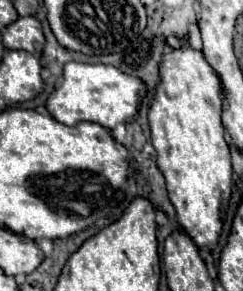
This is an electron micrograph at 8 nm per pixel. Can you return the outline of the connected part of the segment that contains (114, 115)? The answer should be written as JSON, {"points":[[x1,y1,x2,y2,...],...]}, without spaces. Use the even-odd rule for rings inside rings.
{"points":[[66,63,64,65,64,83,54,89,46,101,48,113,64,123,76,125,80,121,100,123,102,127,114,129,118,123,128,123,138,109,138,101,146,91,144,83,136,77,124,75,112,65,90,65,90,63]]}

